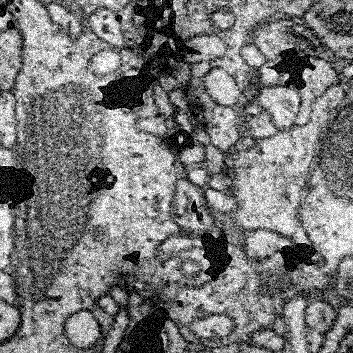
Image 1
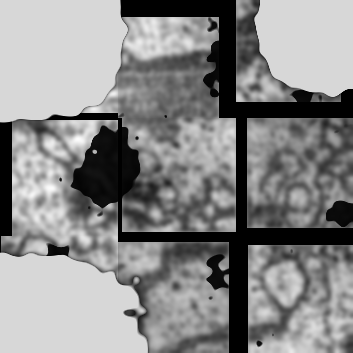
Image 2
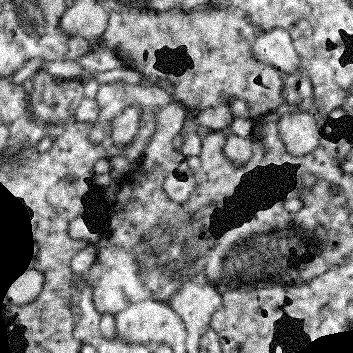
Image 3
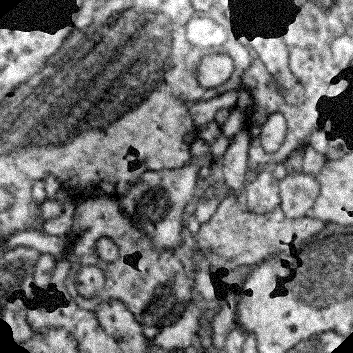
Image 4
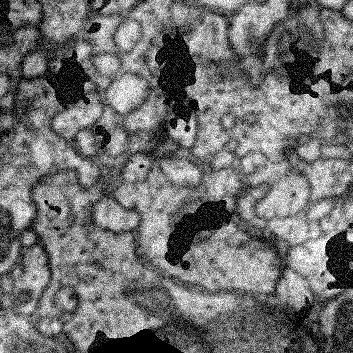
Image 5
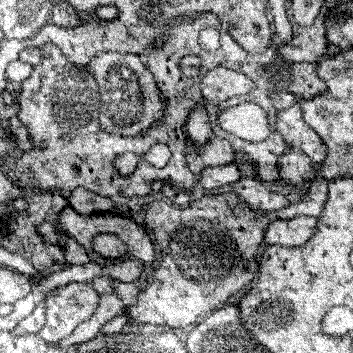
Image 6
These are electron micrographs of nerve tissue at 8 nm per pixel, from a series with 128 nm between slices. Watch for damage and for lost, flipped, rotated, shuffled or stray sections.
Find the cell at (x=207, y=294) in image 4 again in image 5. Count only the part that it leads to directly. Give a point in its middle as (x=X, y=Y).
(x=108, y=214)

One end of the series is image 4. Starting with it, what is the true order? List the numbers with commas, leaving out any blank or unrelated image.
4, 1, 2, 3, 5, 6

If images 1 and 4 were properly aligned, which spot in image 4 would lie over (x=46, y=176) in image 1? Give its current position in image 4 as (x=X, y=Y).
(x=90, y=70)

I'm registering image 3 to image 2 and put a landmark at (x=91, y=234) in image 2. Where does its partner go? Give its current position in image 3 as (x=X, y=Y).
(x=101, y=149)

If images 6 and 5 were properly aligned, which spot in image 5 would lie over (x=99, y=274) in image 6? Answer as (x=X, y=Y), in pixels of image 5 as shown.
(x=300, y=232)

